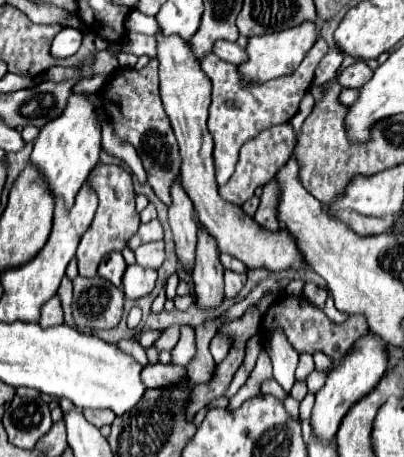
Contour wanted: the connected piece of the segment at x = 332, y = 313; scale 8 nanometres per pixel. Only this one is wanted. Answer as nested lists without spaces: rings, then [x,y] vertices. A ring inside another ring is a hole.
[[[329,296],[326,300],[323,311],[331,321],[334,321],[334,323],[338,324],[345,322],[349,317],[346,313],[340,312],[335,308],[334,301],[331,296]]]

